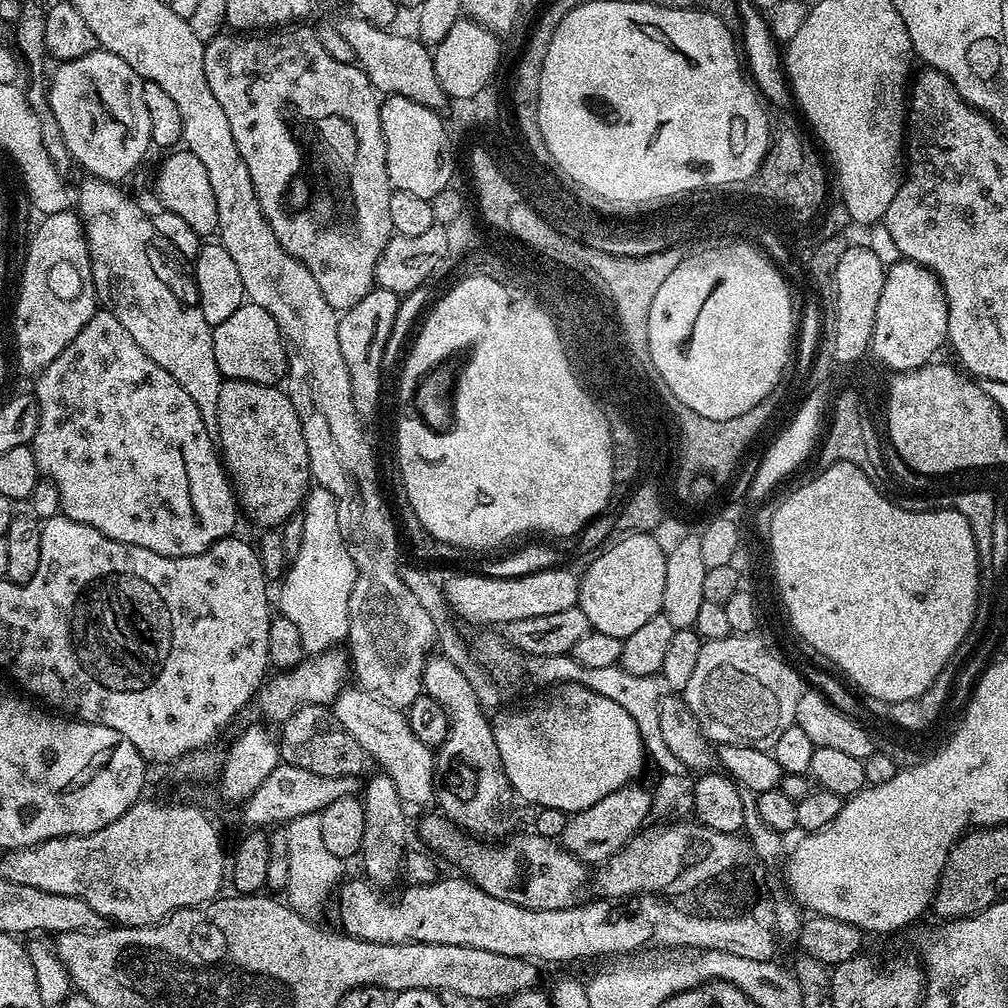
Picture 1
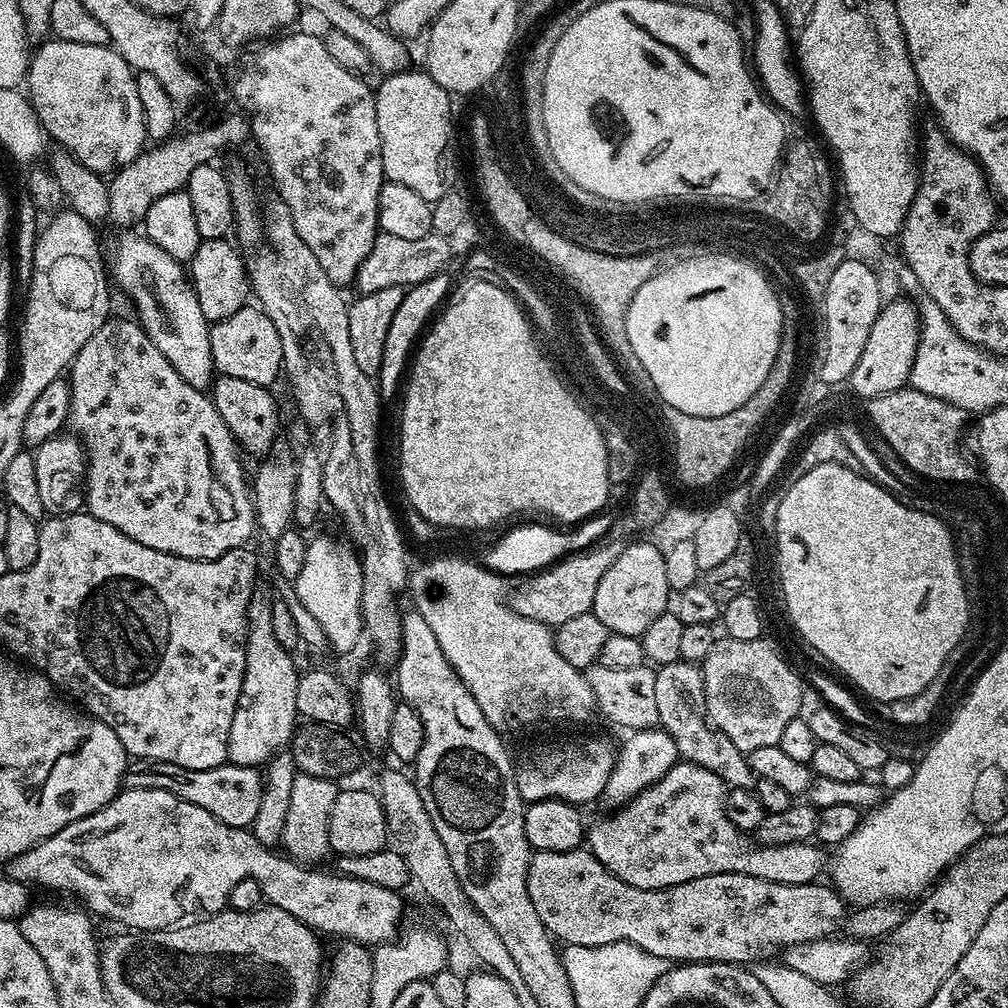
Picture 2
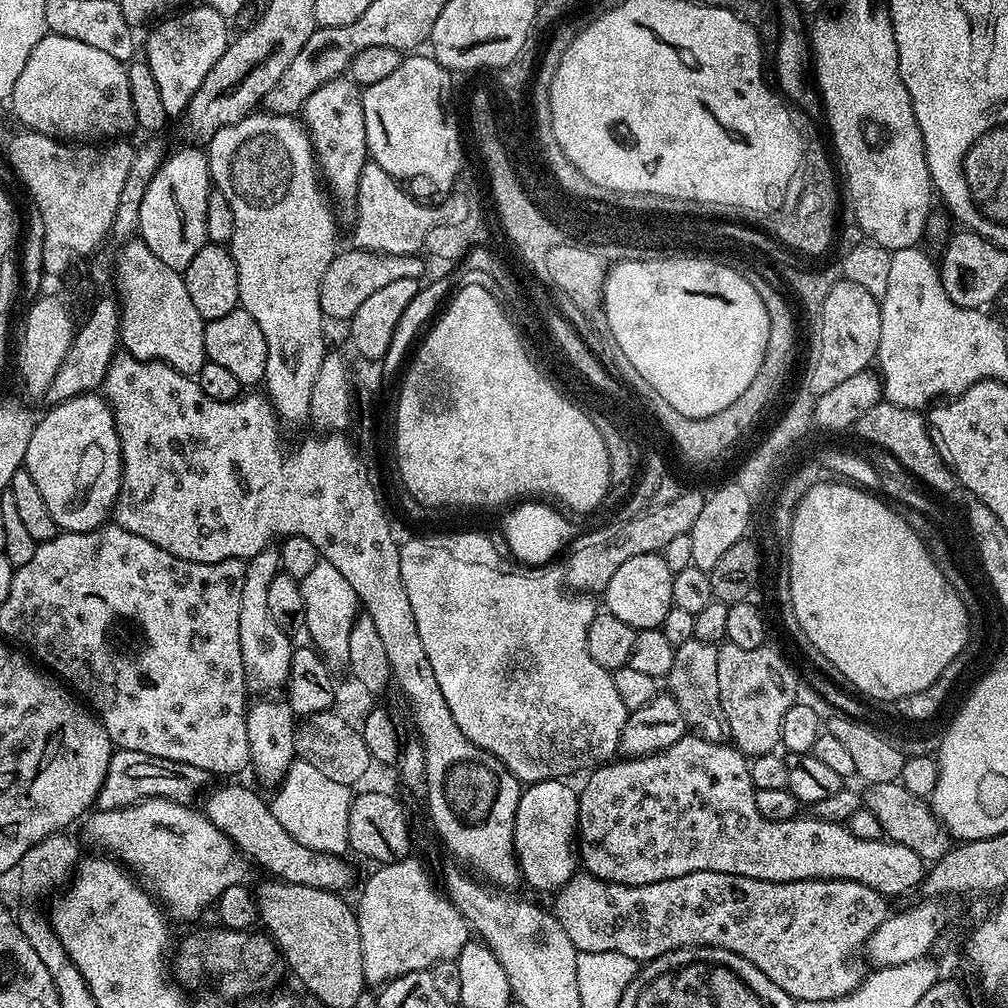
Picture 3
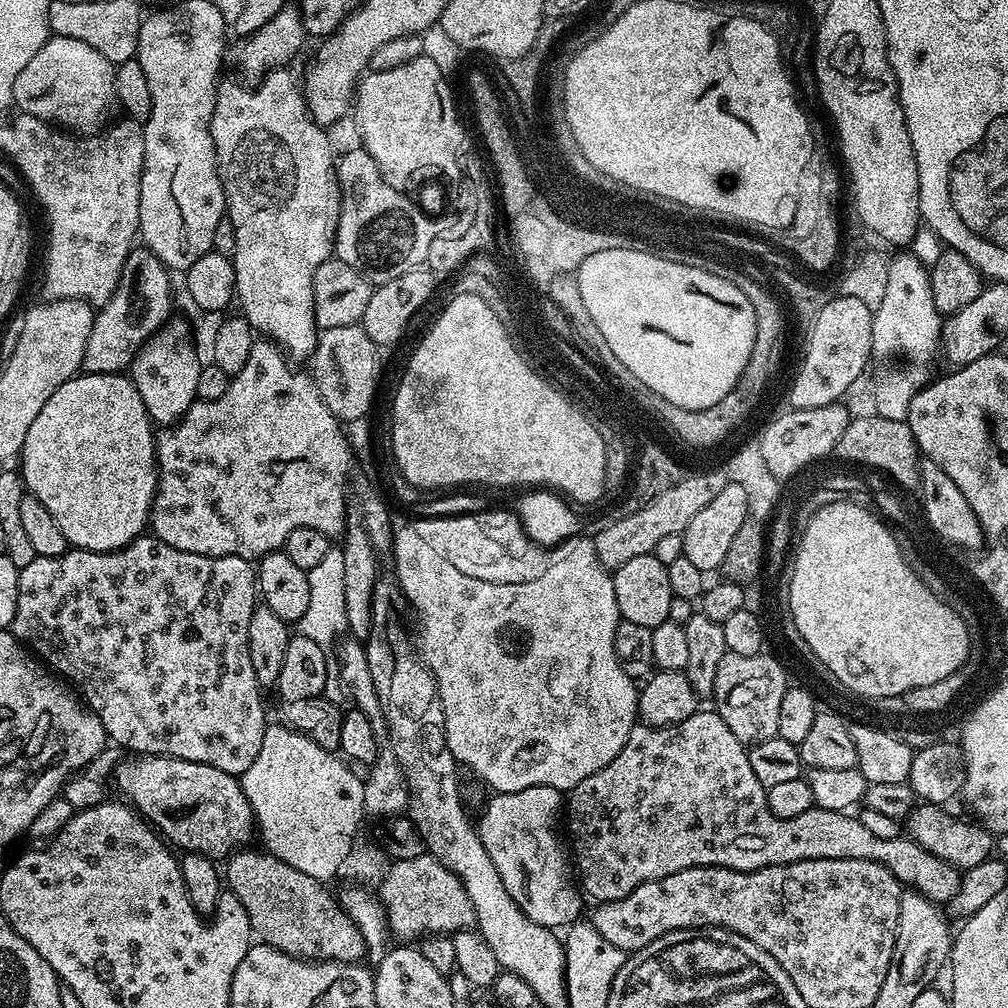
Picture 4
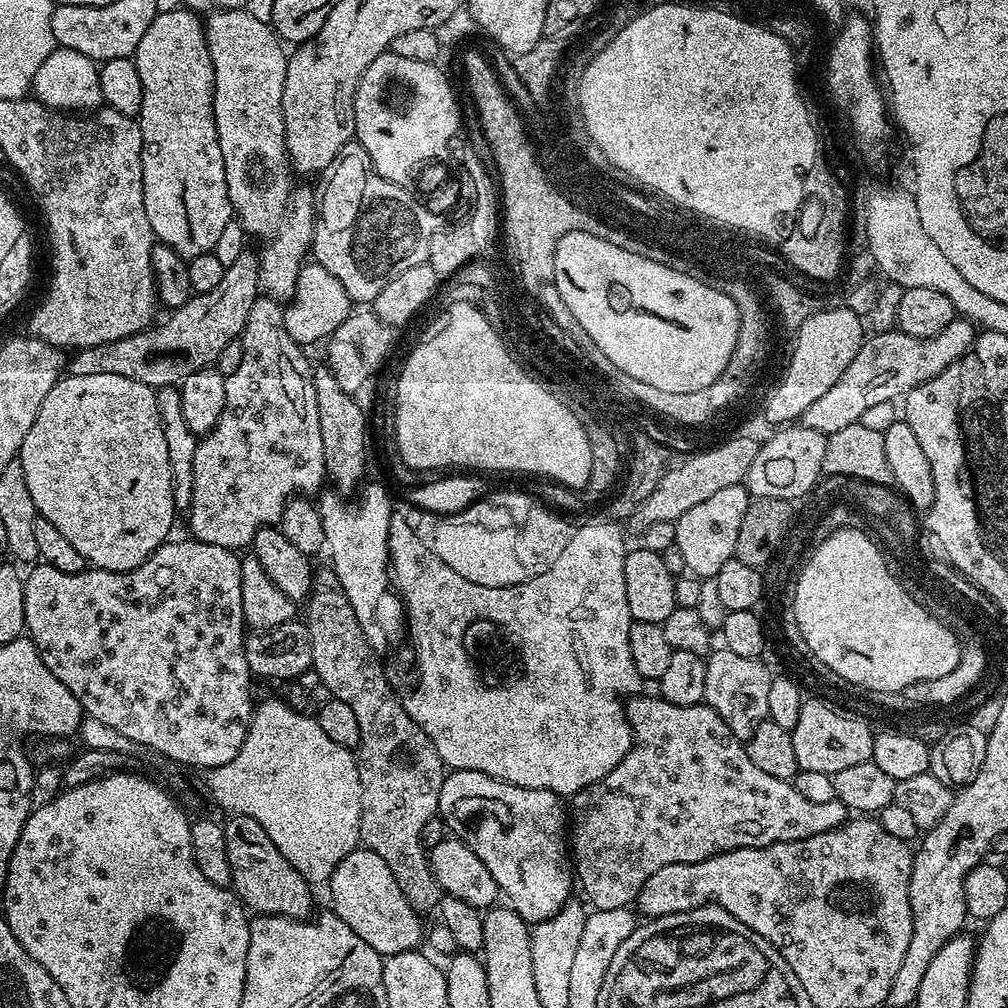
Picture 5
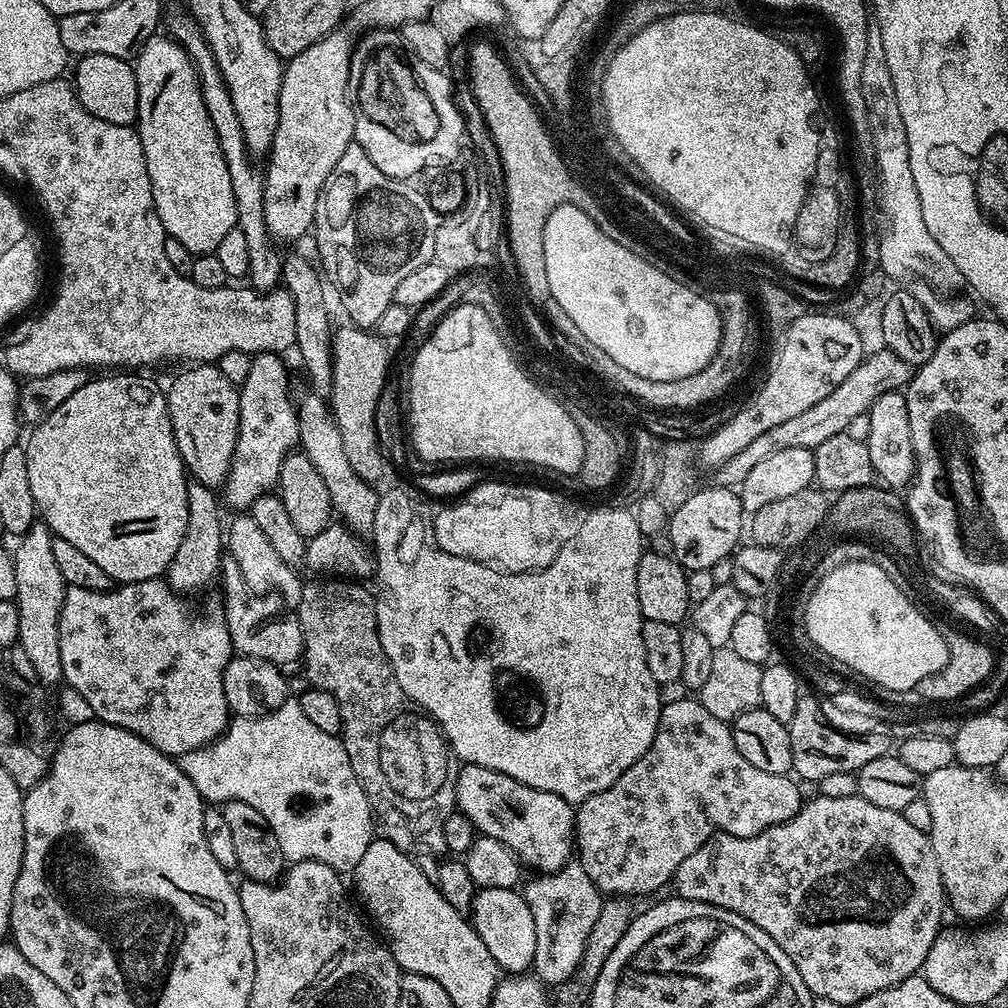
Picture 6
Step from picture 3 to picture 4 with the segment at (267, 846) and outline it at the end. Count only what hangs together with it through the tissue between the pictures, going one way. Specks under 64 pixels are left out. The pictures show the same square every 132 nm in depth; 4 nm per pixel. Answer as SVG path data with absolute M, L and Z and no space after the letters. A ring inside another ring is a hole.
M138 754L121 759L113 772L113 783L144 819L173 846L181 851L199 852L213 860L227 859L245 847L255 835L253 808L240 786L239 779L205 763L186 762L168 756Z

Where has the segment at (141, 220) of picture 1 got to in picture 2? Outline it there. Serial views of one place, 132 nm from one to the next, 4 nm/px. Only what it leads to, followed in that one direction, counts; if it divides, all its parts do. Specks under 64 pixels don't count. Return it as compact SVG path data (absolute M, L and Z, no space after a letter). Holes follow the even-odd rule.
M126 230L121 233L114 260L110 262L113 281L134 302L137 321L154 346L190 386L203 391L211 385L215 373L210 354L210 322L202 313L191 283L186 279L185 269L182 270L183 265L143 233L136 232Z

